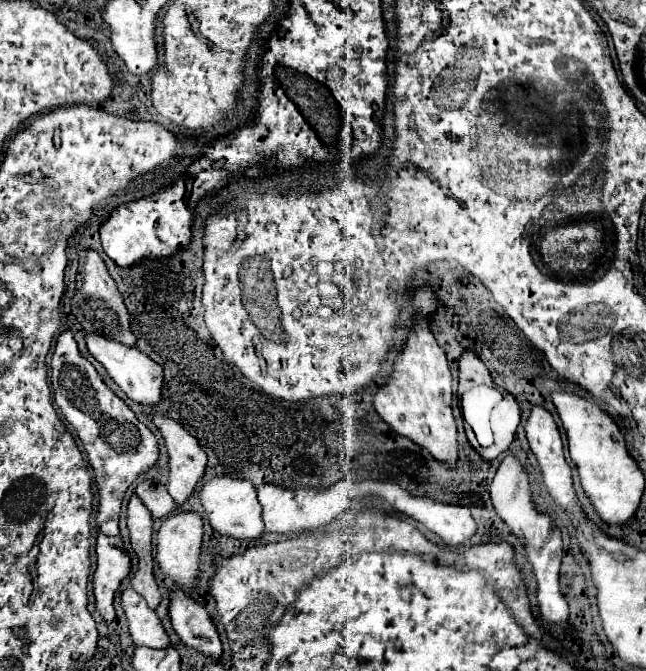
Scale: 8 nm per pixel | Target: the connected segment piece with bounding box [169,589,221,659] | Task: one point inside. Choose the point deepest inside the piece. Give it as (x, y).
(191, 621)

